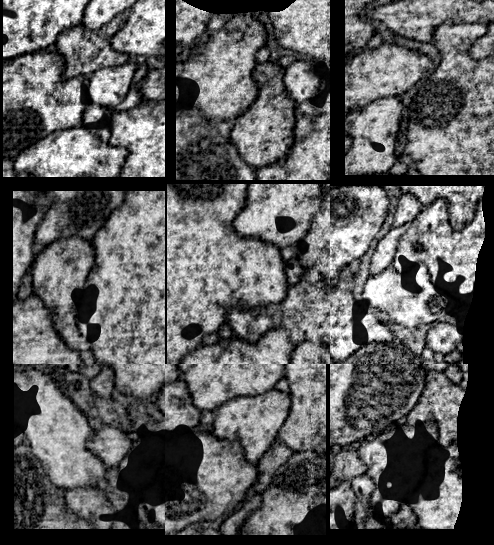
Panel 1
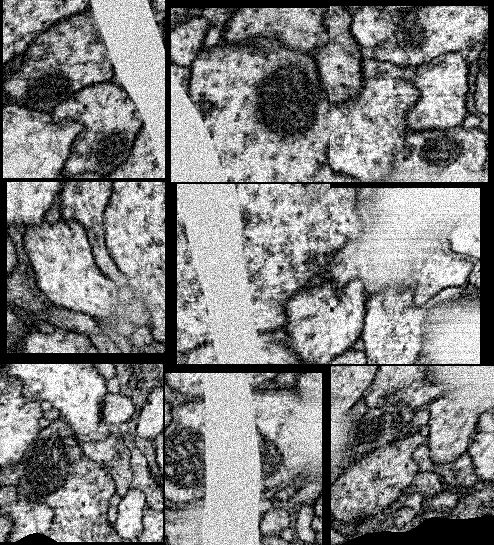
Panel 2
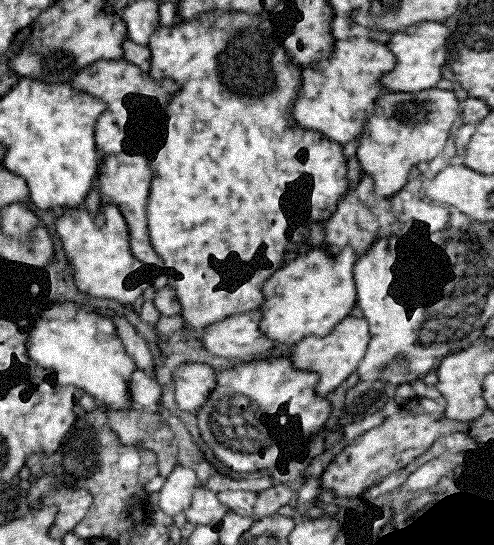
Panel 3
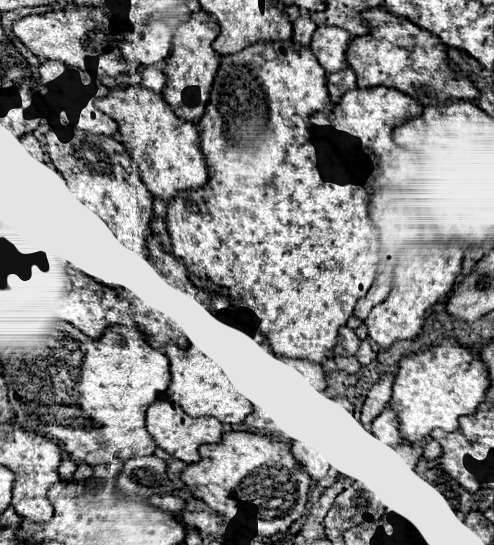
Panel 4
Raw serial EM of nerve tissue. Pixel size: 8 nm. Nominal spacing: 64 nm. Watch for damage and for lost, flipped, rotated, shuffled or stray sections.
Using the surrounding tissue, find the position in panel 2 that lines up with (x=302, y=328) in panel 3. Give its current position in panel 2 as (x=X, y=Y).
(x=328, y=354)

